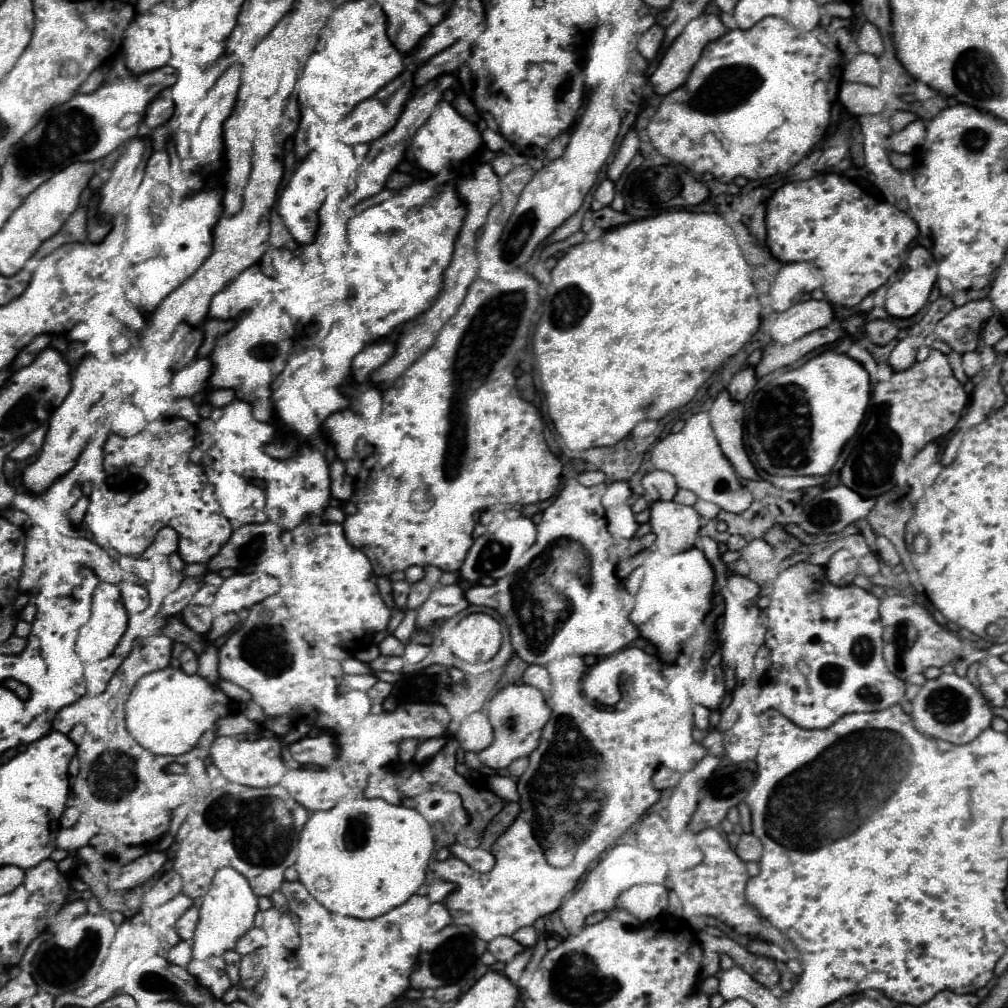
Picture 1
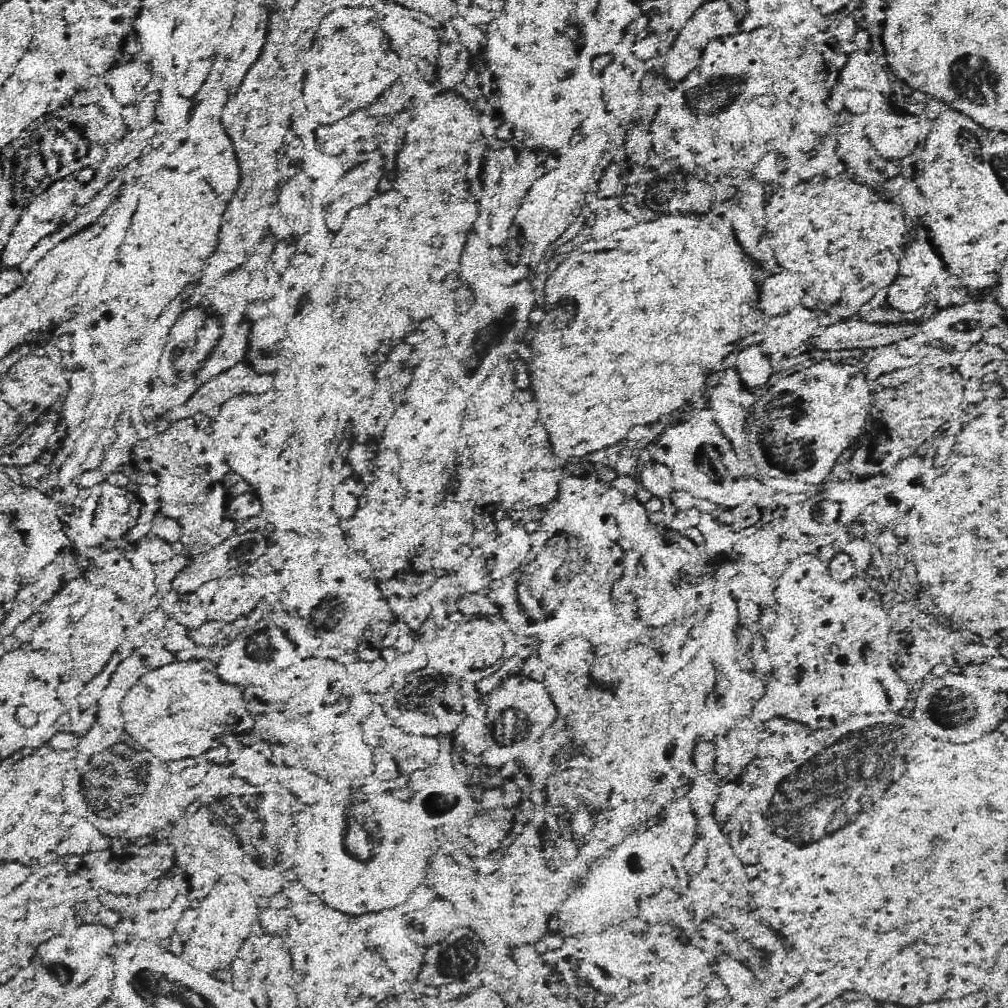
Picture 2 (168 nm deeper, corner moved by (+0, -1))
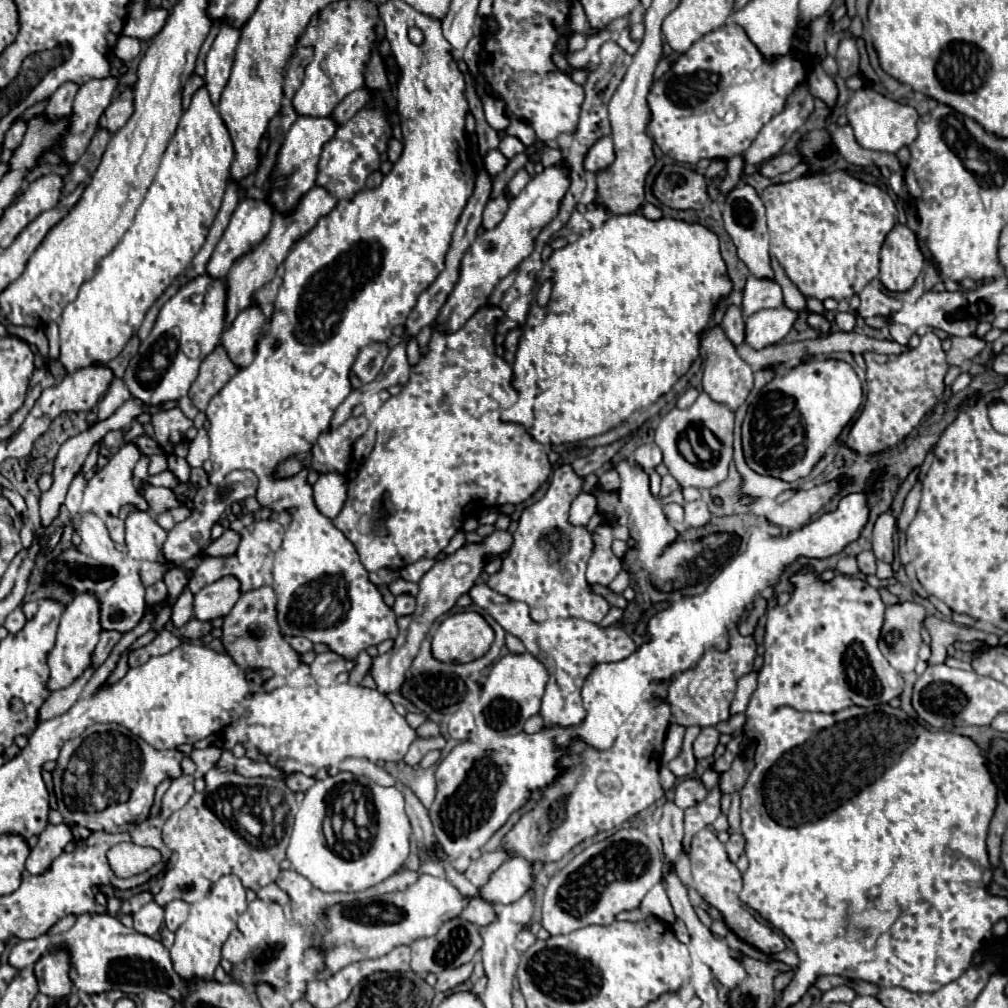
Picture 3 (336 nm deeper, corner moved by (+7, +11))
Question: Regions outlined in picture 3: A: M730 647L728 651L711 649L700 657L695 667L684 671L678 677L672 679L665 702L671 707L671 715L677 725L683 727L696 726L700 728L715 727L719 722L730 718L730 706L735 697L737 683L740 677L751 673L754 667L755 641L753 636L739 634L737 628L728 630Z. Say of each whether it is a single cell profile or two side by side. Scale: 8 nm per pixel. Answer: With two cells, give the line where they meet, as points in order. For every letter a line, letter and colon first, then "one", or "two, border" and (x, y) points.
A: one

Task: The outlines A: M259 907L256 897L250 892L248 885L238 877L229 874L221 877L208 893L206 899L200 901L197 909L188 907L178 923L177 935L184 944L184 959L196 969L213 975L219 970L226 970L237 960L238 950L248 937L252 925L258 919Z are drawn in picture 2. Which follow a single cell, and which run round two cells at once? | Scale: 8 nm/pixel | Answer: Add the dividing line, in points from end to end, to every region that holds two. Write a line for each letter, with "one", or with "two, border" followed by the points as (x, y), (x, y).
A: two, border (196, 909), (194, 926), (185, 942)

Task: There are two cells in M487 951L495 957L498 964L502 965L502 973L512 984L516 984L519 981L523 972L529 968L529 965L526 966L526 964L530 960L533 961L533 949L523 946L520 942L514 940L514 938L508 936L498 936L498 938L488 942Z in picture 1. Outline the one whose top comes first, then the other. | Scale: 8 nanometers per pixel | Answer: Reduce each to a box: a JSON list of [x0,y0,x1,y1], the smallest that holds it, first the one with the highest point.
[[487,936,525,966],[501,947,533,984]]

